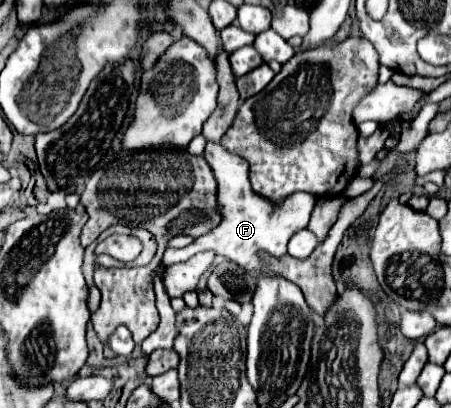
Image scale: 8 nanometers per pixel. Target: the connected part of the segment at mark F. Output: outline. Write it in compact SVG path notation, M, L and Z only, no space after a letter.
M210 141L206 144L204 158L212 166L216 182L218 182L218 206L220 206L220 212L222 212L222 222L212 232L196 238L186 248L168 248L164 252L162 264L170 266L170 264L186 262L196 252L214 250L216 254L226 256L228 260L236 262L240 268L244 268L246 272L250 272L254 276L264 276L264 278L280 276L278 272L274 272L260 258L260 252L266 252L266 254L270 254L276 260L282 258L286 254L288 240L298 230L304 230L308 226L312 208L316 204L316 196L308 196L304 192L298 192L296 196L288 196L288 200L280 208L276 208L276 206L268 204L268 200L264 200L262 196L256 196L252 192L250 180L248 180L248 162L246 160L242 160L238 155L229 153L219 143Z

